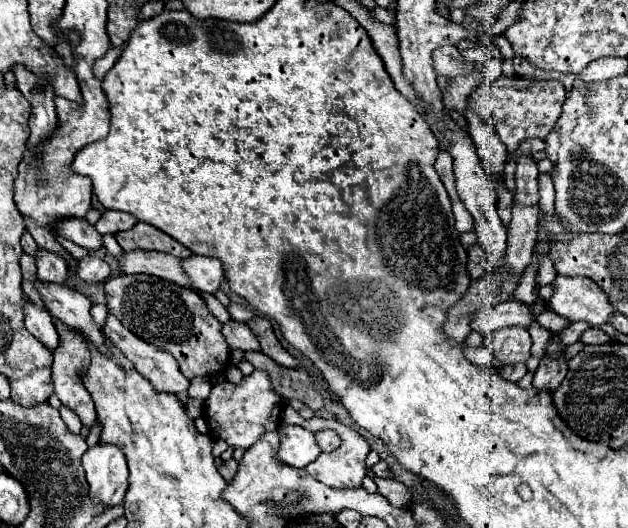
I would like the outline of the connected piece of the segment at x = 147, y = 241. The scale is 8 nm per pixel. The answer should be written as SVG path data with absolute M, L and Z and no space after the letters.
M138 222L128 232L118 232L116 240L128 252L136 250L136 248L142 248L142 250L166 252L166 254L172 254L176 258L188 258L192 254L186 246L176 242L172 236L168 236L162 230L158 230L150 224L144 224L144 222Z

